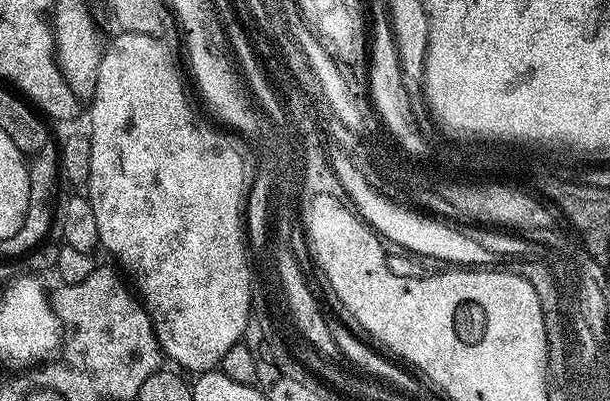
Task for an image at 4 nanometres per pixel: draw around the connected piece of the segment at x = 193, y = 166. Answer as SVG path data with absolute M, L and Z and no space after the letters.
M128 33L117 34L114 42L105 46L100 63L100 71L96 79L94 95L90 105L90 129L88 136L92 147L92 171L88 182L88 196L92 203L92 215L96 215L96 231L101 247L107 249L128 272L134 276L133 288L137 296L146 307L146 313L154 323L154 333L162 344L163 354L175 361L173 364L179 370L190 375L209 373L217 370L222 364L228 347L239 344L246 336L246 326L251 324L252 316L249 313L247 301L246 264L242 256L242 243L239 240L238 229L238 202L242 191L242 165L238 157L219 140L217 128L212 124L205 125L194 114L190 101L186 98L186 89L182 86L182 77L174 66L174 57L166 46L165 40Z

